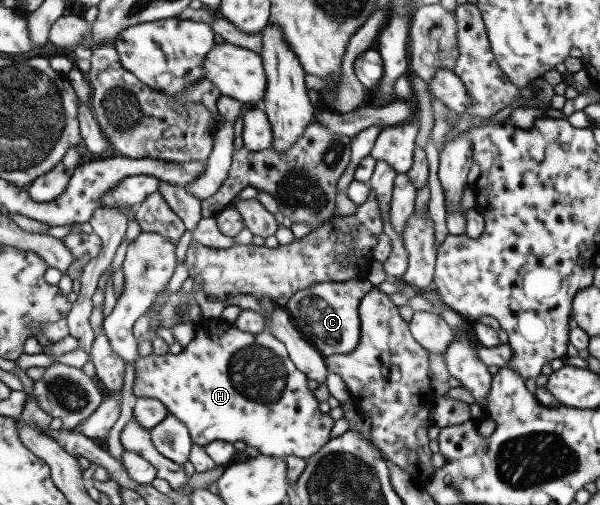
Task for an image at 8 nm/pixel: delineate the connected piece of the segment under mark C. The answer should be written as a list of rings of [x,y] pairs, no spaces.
[[[360,278],[335,283],[320,282],[294,292],[282,308],[290,316],[298,333],[322,356],[346,354],[358,345],[358,305],[372,287],[369,281]]]

